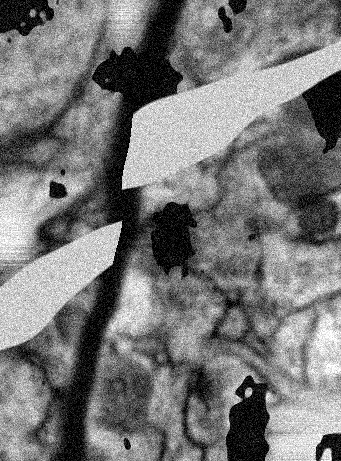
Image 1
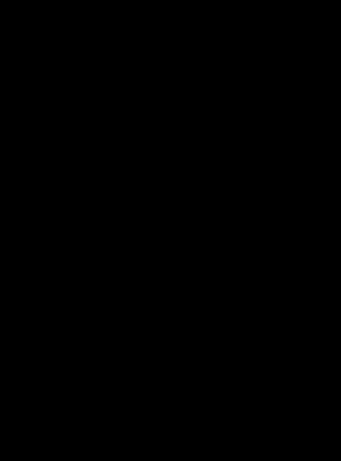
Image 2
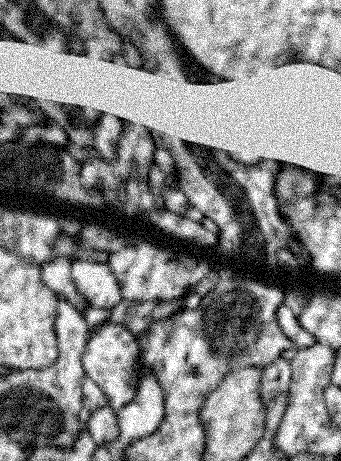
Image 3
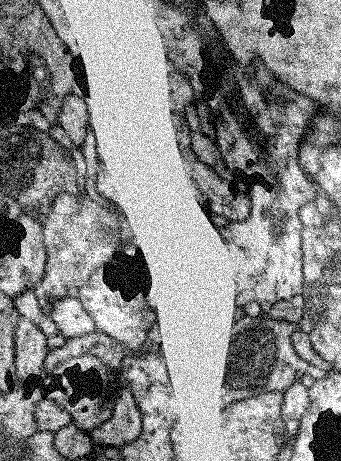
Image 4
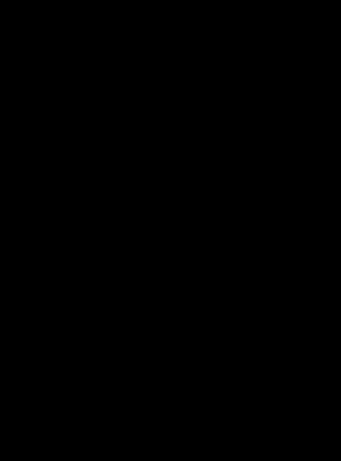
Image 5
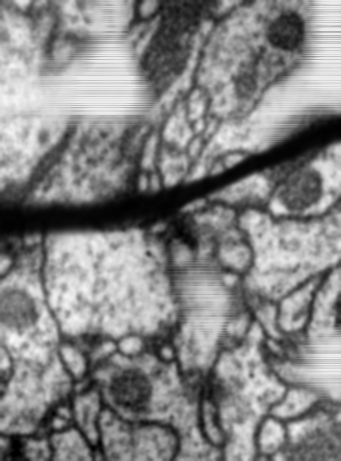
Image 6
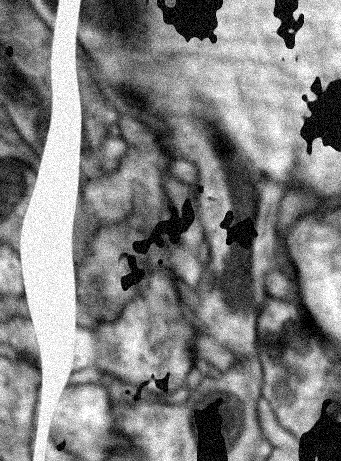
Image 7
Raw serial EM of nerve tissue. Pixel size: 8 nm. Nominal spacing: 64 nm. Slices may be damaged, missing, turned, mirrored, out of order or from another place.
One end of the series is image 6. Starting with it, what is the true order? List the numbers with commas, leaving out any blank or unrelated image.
6, 1, 4, 3, 7

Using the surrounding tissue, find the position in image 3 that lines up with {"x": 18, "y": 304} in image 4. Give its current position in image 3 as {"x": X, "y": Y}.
{"x": 54, "y": 280}

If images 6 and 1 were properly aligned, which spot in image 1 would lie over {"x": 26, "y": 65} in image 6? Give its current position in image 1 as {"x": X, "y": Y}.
{"x": 66, "y": 4}

